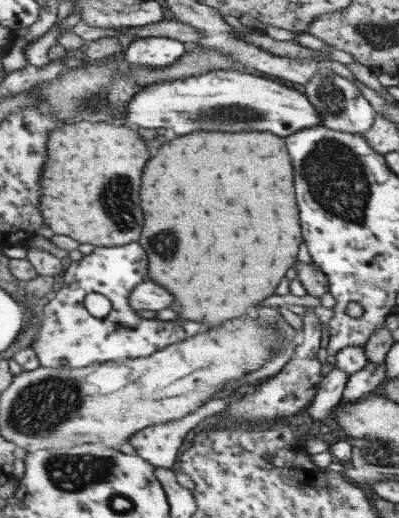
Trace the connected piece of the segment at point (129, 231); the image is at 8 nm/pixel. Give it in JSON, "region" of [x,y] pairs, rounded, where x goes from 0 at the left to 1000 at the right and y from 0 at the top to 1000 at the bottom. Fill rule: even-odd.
{"region":[[[195,236],[160,243],[125,263],[125,309],[105,336],[105,409],[115,432],[140,452],[160,452],[195,469],[226,469],[236,477],[346,469],[356,459],[361,409],[351,402],[356,332],[376,309],[376,290],[346,255],[286,239]]]}

